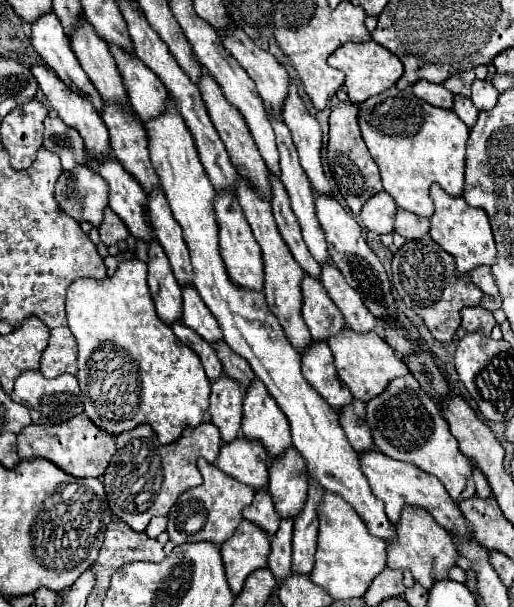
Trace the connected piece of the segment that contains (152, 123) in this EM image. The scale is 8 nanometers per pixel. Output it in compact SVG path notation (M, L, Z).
M166 98L166 106L162 116L150 118L144 122L148 134L148 150L150 162L160 178L160 186L168 198L172 214L176 222L182 226L184 240L190 250L192 266L194 266L194 286L210 308L214 318L220 324L224 334L224 342L242 358L246 358L254 370L254 374L266 384L270 396L284 410L290 428L292 428L292 444L298 448L302 458L306 460L308 472L324 486L338 496L342 496L364 520L372 536L390 538L394 534L390 520L384 514L384 506L378 498L374 498L366 476L360 470L358 454L346 442L344 430L338 422L336 410L308 384L300 370L300 354L290 344L280 326L278 318L270 312L264 294L258 290L250 290L244 286L236 286L230 282L228 270L218 254L218 224L214 218L214 186L206 176L206 170L200 162L194 138L174 102L174 98Z

